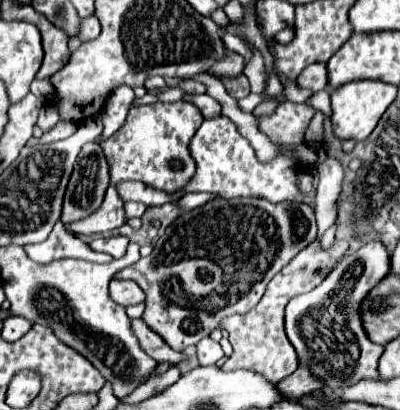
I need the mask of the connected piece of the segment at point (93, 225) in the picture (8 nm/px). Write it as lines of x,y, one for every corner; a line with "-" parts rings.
109,186
101,208
93,216
89,216
87,220
79,220
79,222
73,222
73,224
67,224
67,228
73,234
95,234
95,232
115,230
115,228
119,228
123,224
125,224
123,200
119,198
115,186

